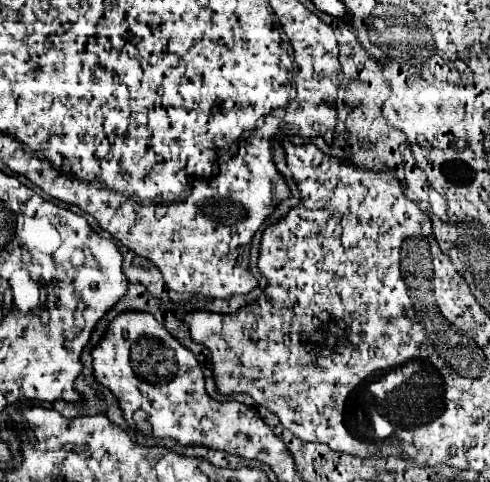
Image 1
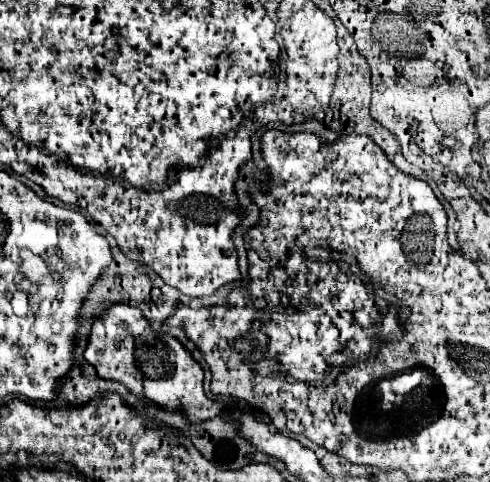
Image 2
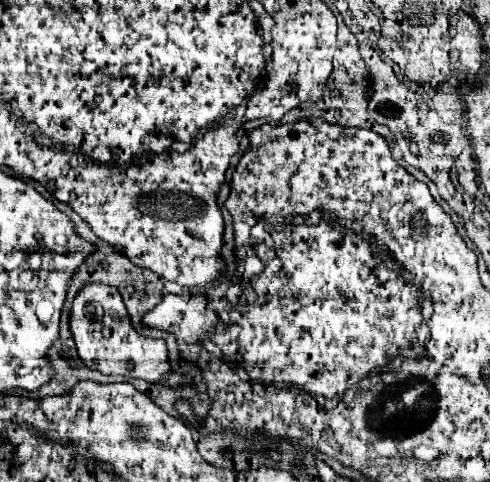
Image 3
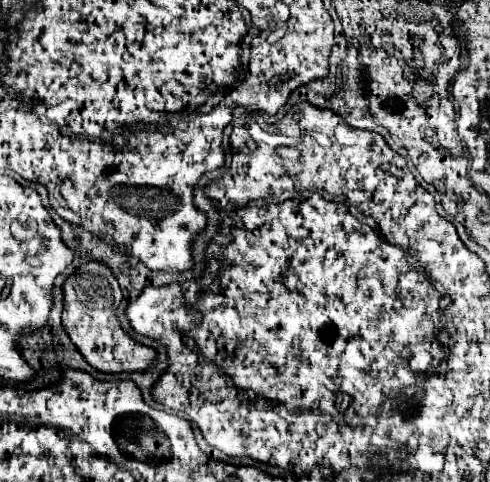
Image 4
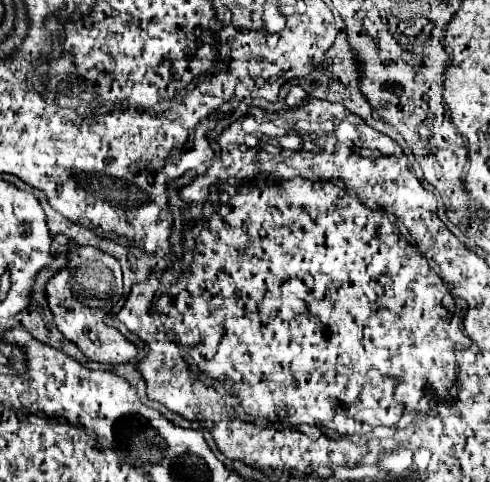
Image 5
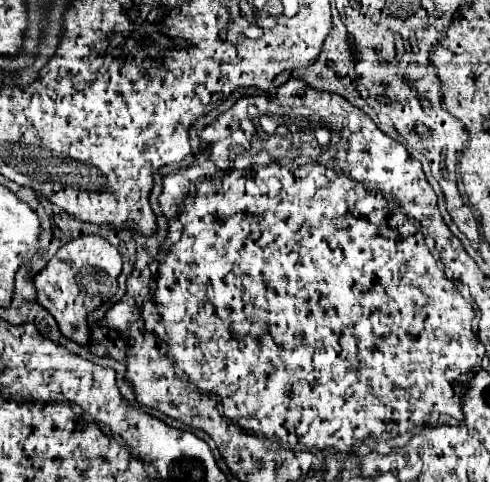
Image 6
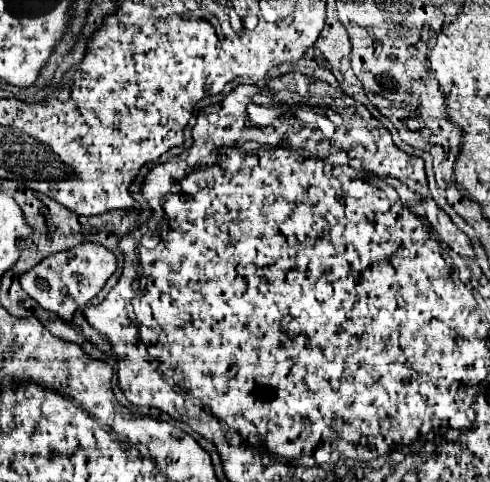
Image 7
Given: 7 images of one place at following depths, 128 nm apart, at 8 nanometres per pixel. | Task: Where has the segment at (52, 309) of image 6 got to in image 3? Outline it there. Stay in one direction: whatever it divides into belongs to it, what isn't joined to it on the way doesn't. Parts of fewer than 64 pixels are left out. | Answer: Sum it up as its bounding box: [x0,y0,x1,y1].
[70,284,194,388]

